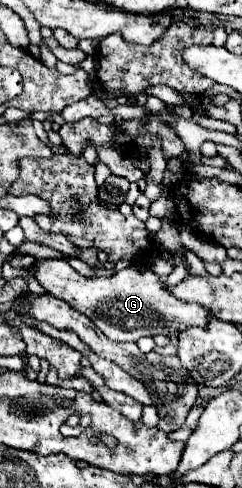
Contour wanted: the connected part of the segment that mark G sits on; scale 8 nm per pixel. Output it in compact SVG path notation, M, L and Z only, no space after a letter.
M42 260L36 262L36 280L48 290L48 294L62 298L72 308L86 314L110 340L136 342L142 336L178 336L178 330L186 330L190 326L206 328L210 318L214 318L208 308L174 298L160 278L144 266L128 266L110 278L86 278L80 276L66 260Z

